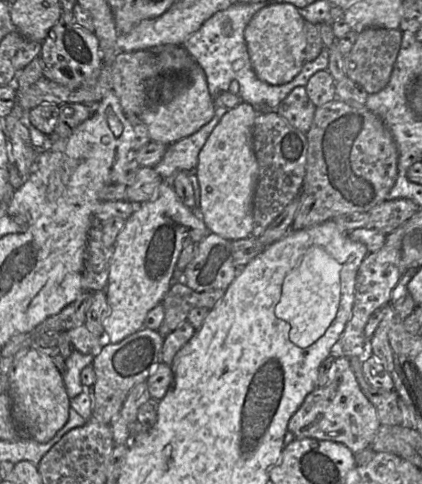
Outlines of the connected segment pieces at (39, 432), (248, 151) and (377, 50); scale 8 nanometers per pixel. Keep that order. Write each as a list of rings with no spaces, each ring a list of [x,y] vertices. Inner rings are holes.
[[[29,347],[16,359],[8,376],[8,392],[12,398],[13,418],[19,434],[40,443],[48,442],[68,421],[71,401],[53,357]]]
[[[240,102],[215,126],[198,156],[199,210],[210,232],[233,241],[248,238],[253,229],[253,198],[258,183],[258,162],[252,143],[256,109]]]
[[[371,27],[358,33],[351,51],[344,56],[345,74],[361,85],[368,94],[381,91],[388,84],[402,43],[402,31]]]

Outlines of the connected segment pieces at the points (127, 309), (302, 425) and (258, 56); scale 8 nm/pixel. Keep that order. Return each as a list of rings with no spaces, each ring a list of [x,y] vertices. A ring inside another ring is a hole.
[[[168,181],[160,184],[157,199],[141,203],[140,209],[132,213],[118,233],[113,245],[108,283],[105,289],[109,312],[102,322],[106,341],[118,343],[144,327],[148,312],[162,302],[175,282],[174,271],[184,247],[184,241],[190,239],[194,243],[199,243],[201,234],[200,221],[194,215],[193,210],[182,203]]]
[[[335,351],[331,381],[324,387],[316,387],[305,397],[301,406],[290,418],[288,430],[295,435],[295,438],[314,438],[342,443],[355,454],[371,447],[380,425],[376,408],[361,390],[351,368],[349,358],[337,354]]]
[[[278,3],[260,9],[246,26],[244,38],[256,76],[268,84],[282,85],[290,82],[305,63],[304,19],[293,4]]]

